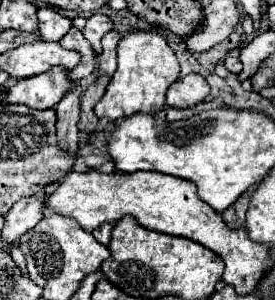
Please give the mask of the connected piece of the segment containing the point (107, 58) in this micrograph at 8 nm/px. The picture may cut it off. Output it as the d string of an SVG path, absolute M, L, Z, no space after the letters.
M115 29L103 37L103 41L101 41L103 43L103 53L99 55L99 75L111 77L115 73L119 39L121 39L121 35Z

